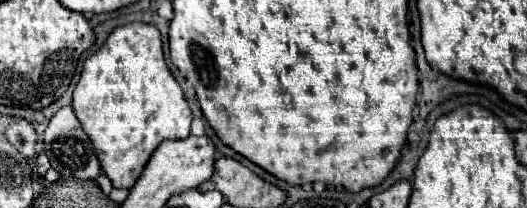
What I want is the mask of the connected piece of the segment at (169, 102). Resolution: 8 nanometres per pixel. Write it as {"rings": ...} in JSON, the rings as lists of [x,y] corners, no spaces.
{"rings":[[[141,21],[117,27],[101,49],[85,59],[73,91],[73,109],[115,187],[131,189],[163,139],[189,137],[191,109],[165,65],[161,35],[155,25]]]}

